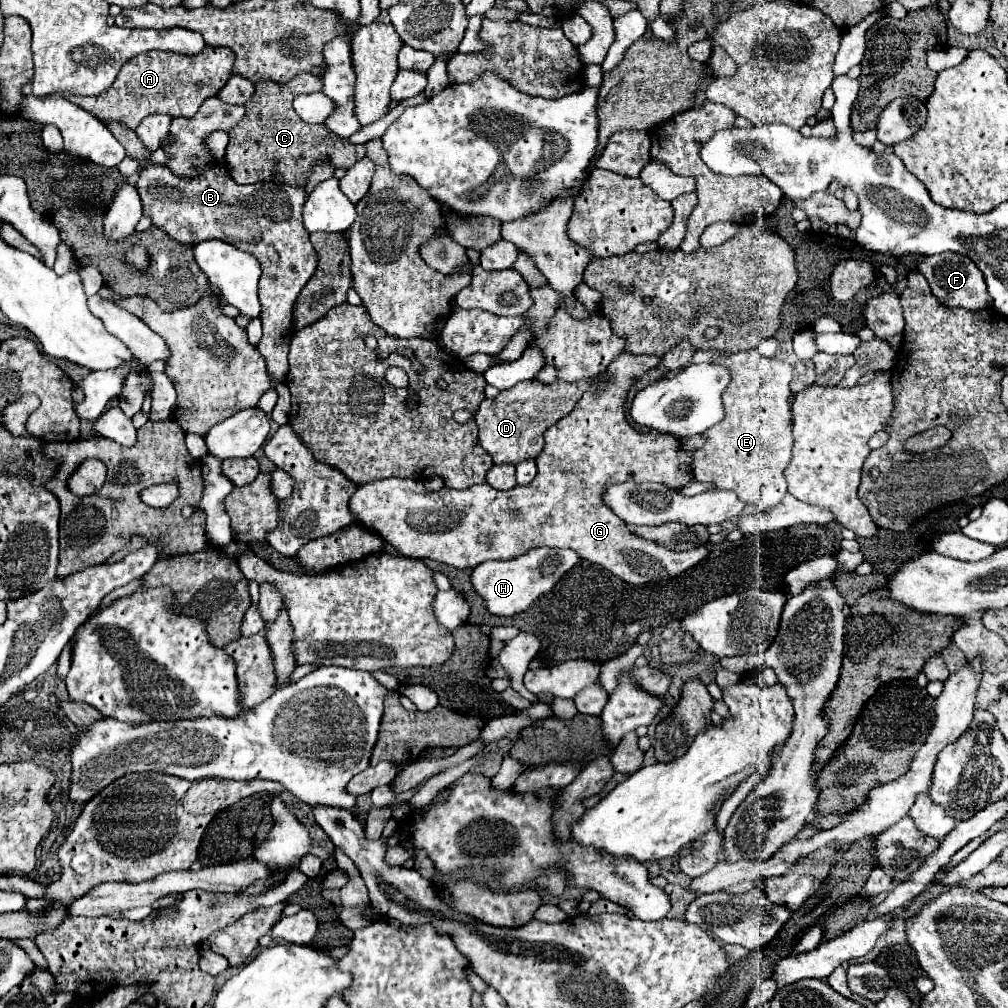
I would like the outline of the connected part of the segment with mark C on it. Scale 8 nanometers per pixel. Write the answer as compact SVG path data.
M302 73L296 79L292 79L288 85L278 85L274 81L258 81L256 83L256 91L252 95L252 99L244 105L246 107L246 115L242 117L242 121L230 129L230 143L226 147L226 167L230 177L236 183L258 183L258 181L274 181L274 183L286 183L286 185L298 185L298 187L306 187L312 167L318 165L320 161L328 161L330 165L337 168L350 168L356 161L359 161L366 155L365 144L352 144L350 139L344 139L340 135L334 135L332 131L326 131L326 125L308 125L302 123L302 119L298 119L296 111L292 109L292 99L296 93L315 92L315 86L321 86L321 79L311 73Z

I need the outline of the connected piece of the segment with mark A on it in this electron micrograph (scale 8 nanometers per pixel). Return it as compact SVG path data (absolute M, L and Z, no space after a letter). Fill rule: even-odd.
M206 45L196 55L150 51L146 55L136 55L126 65L122 65L116 81L102 95L74 96L62 91L57 94L84 107L100 121L120 121L126 127L136 129L144 117L154 113L170 113L172 117L194 117L198 113L198 107L226 85L232 75L232 65L234 53L228 47Z

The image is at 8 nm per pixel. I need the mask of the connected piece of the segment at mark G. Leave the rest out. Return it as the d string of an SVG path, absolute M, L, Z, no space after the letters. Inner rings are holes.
M624 353L616 361L612 361L606 369L608 377L596 377L594 383L582 395L578 407L552 425L544 437L544 449L538 455L538 475L526 487L512 487L508 491L498 491L488 483L472 485L468 489L440 489L436 493L426 493L422 481L416 479L382 479L374 483L360 485L358 491L350 499L350 511L354 511L356 519L362 521L368 529L382 533L382 537L392 543L400 553L410 557L426 557L434 559L458 569L476 567L488 559L512 559L526 553L532 547L570 547L582 559L590 563L602 565L612 571L616 577L630 585L644 585L666 581L670 577L680 575L682 571L694 567L708 555L706 547L690 549L690 551L670 551L660 547L654 541L646 541L632 531L624 519L618 519L602 499L602 491L610 487L610 483L626 483L626 481L658 481L672 489L682 489L684 485L696 481L692 475L694 451L682 449L682 439L676 435L658 435L658 433L640 433L626 419L626 397L634 387L638 377L646 375L650 369L660 365L660 357L654 355L630 355ZM680 465L686 465L688 471L682 471Z

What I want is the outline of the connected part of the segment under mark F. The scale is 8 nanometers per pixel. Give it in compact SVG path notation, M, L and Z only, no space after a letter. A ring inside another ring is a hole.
M938 253L938 255L918 255L916 261L918 271L926 277L926 281L932 285L932 293L948 307L964 307L964 309L984 309L990 303L990 295L986 291L986 281L982 277L982 271L966 259L966 255L958 253Z

